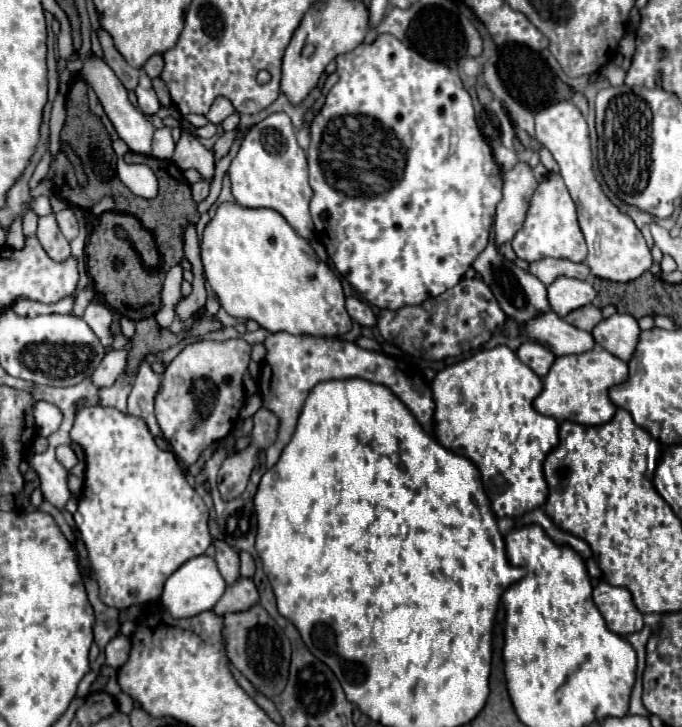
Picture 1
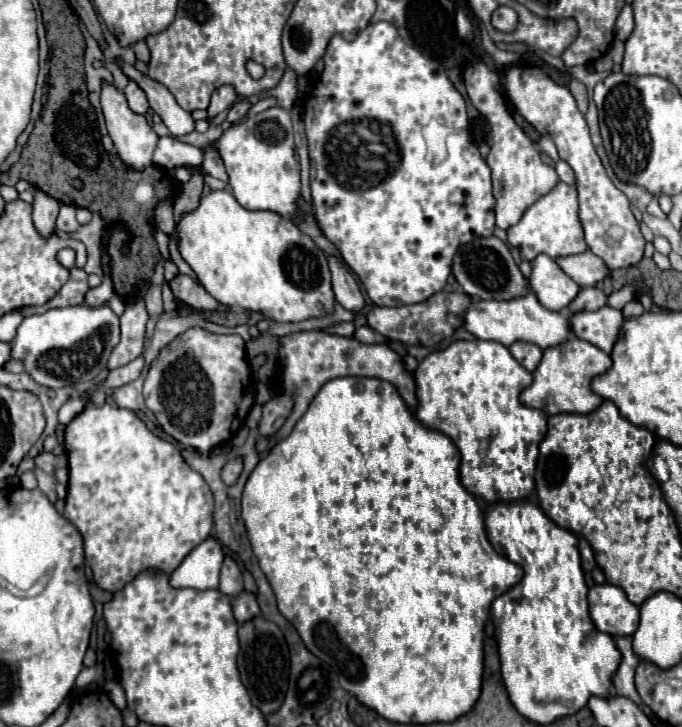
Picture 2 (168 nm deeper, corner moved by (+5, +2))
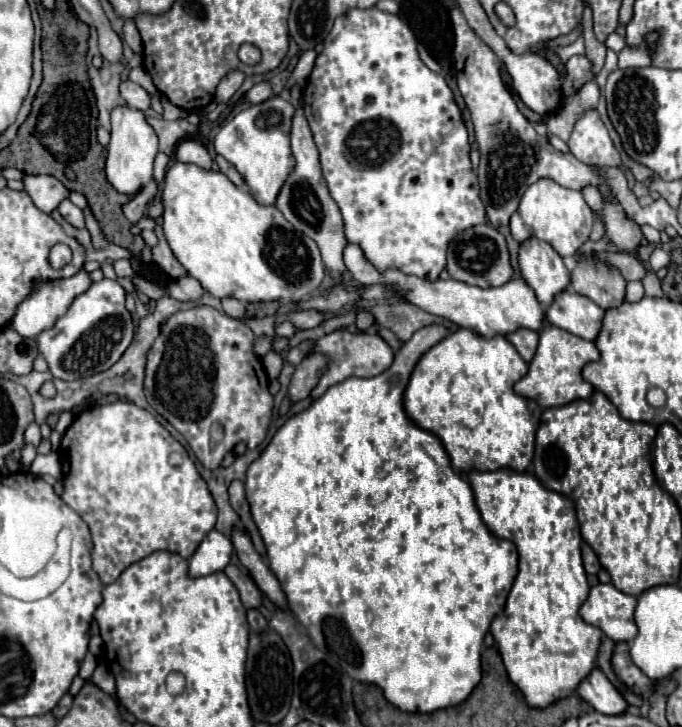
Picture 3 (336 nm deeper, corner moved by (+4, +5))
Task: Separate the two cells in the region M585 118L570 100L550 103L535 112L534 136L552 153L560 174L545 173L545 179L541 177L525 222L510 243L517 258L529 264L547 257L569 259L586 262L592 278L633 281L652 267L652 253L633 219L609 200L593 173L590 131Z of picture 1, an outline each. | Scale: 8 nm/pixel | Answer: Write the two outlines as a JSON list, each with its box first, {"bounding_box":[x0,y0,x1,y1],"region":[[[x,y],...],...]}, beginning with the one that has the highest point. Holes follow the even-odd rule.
[{"bounding_box":[534,100,652,282],"region":[[[570,100],[550,103],[535,112],[534,136],[557,161],[561,177],[575,202],[579,227],[588,247],[585,262],[592,278],[613,282],[633,281],[652,267],[652,253],[633,219],[609,200],[593,173],[590,131],[585,118]]]},{"bounding_box":[510,173,588,264],"region":[[[545,173],[545,179],[538,182],[537,190],[532,197],[527,210],[525,222],[510,242],[517,258],[524,259],[529,264],[534,261],[552,257],[569,259],[575,263],[585,262],[588,247],[579,227],[576,206],[567,190],[561,174]]]}]

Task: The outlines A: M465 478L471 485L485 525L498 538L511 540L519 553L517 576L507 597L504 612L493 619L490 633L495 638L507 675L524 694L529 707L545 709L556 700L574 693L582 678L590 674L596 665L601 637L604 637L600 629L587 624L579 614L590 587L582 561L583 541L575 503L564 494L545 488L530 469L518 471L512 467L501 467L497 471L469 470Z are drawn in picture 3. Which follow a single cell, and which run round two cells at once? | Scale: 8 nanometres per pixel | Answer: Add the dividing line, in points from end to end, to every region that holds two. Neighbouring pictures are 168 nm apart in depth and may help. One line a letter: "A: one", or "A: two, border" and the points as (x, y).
A: one

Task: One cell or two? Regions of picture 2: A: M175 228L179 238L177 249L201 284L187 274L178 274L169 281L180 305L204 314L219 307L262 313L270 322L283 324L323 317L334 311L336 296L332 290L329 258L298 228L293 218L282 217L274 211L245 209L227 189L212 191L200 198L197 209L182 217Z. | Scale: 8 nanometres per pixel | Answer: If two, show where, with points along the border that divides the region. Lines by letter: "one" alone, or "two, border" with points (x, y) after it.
A: two, border (200, 285), (210, 295), (220, 306)

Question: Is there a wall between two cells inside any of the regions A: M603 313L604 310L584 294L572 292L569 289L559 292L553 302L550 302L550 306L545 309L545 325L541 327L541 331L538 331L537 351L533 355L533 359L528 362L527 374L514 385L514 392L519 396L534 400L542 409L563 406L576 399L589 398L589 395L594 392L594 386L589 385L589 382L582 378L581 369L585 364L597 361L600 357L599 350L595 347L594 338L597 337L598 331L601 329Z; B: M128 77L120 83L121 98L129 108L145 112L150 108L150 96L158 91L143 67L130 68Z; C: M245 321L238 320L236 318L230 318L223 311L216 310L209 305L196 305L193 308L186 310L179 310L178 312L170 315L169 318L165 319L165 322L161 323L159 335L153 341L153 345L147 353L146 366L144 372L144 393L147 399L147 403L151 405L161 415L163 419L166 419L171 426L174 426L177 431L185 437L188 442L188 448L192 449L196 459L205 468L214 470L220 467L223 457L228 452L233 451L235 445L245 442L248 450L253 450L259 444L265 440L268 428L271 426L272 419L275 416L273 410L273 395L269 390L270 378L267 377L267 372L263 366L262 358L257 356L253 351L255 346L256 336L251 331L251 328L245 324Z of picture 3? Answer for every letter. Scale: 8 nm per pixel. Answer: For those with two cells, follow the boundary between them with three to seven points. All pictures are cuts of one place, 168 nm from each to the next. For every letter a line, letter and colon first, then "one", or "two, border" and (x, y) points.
A: two, border (545, 324), (552, 324), (593, 341)
B: two, border (128, 80), (131, 79), (138, 83), (150, 95)
C: one

